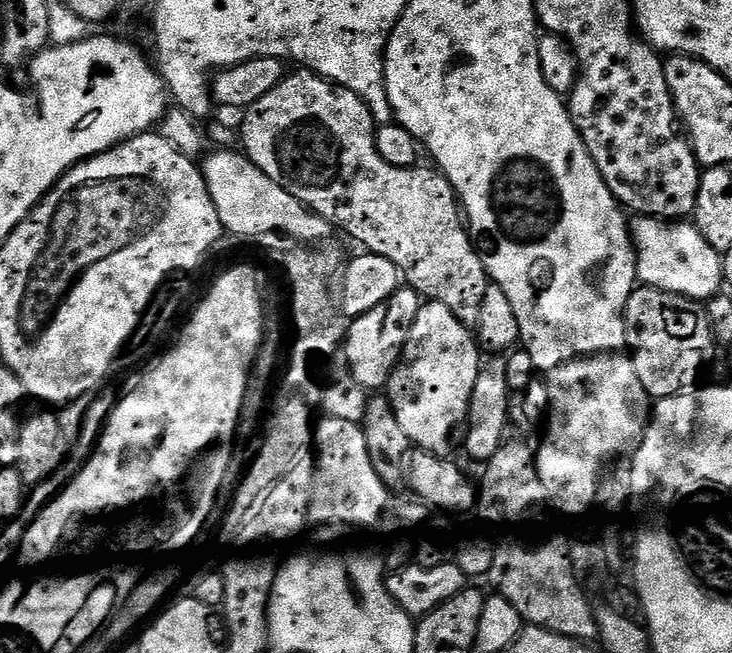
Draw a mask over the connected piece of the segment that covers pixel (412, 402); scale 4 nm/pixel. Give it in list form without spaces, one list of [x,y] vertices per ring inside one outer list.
[[[421,303],[418,318],[414,318],[404,343],[404,353],[386,385],[394,414],[398,414],[402,430],[406,430],[415,447],[433,454],[449,451],[452,435],[459,433],[468,419],[470,398],[481,367],[482,353],[469,325],[462,323],[446,306]]]

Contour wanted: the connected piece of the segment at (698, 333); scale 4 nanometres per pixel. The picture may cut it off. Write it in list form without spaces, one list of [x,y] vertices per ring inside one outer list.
[[[647,286],[637,287],[624,311],[624,329],[632,365],[638,374],[638,382],[642,382],[649,397],[656,400],[665,400],[667,396],[677,396],[679,392],[691,389],[699,381],[696,379],[699,378],[700,371],[707,366],[708,359],[712,356],[712,348],[714,349],[705,305],[701,301],[691,300],[682,294],[674,294],[666,290]]]

